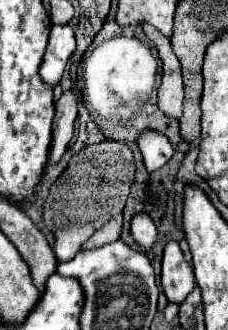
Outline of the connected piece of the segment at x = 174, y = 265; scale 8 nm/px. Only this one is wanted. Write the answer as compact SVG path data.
M169 241L165 245L161 285L163 285L163 291L169 299L169 303L181 303L195 289L193 269L185 261L183 251L177 241Z

